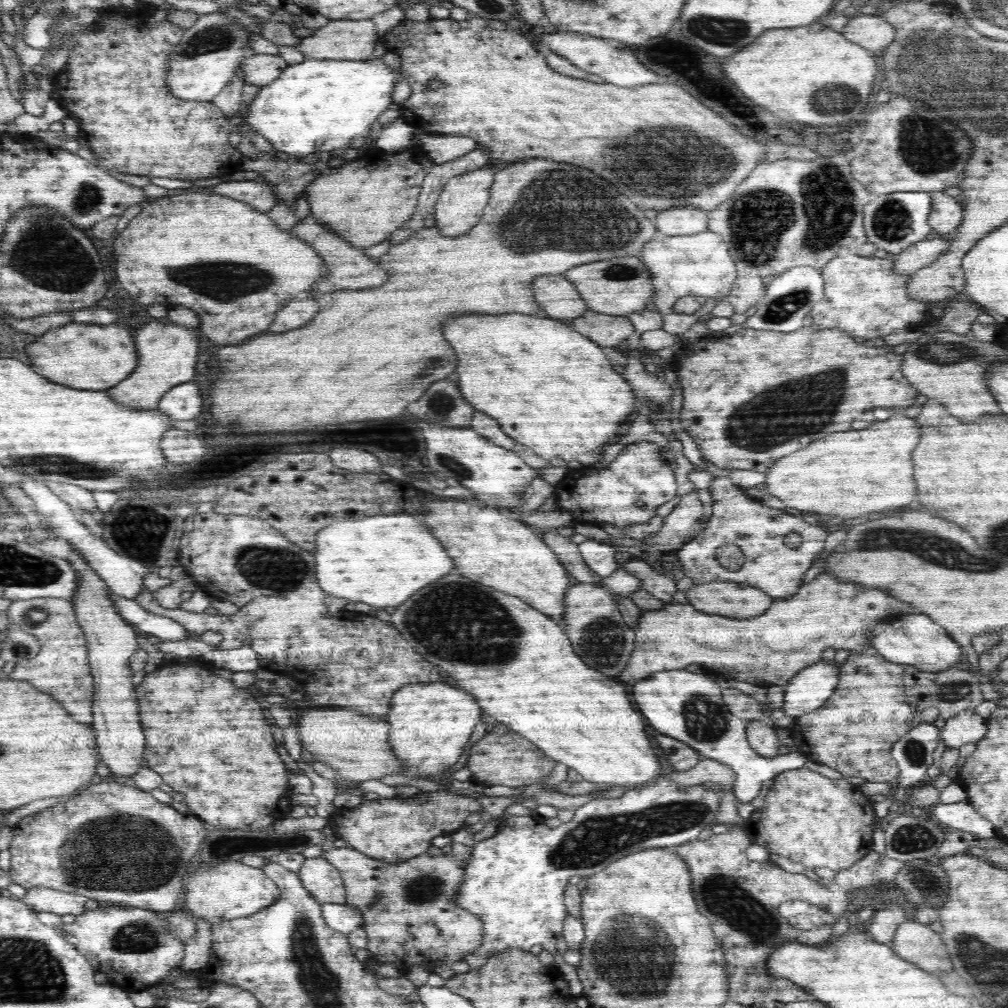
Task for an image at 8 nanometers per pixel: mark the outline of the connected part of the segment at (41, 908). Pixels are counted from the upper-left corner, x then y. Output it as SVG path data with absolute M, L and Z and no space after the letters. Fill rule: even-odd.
M44 887L26 889L23 901L37 913L53 912L60 916L74 914L77 917L90 907L85 896Z

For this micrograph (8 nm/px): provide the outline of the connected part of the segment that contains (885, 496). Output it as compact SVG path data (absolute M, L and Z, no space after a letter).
M892 416L888 422L874 422L864 430L848 430L830 434L814 444L806 446L800 452L794 452L782 460L778 460L768 472L767 479L761 488L774 494L787 506L787 510L802 510L799 514L824 514L824 516L840 516L840 518L860 518L868 514L880 514L886 510L896 510L918 500L916 482L912 478L914 464L912 452L920 442L920 428L914 418L908 416Z

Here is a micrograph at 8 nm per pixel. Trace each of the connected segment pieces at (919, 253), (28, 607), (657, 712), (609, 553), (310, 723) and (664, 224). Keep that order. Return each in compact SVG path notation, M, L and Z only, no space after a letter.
M930 236L927 239L920 240L916 244L902 250L900 254L893 256L894 273L910 275L928 264L932 264L934 260L938 260L938 256L942 252L948 250L949 237Z
M38 598L12 601L7 609L10 625L33 634L40 643L40 650L32 660L16 664L10 679L26 681L60 702L72 718L86 725L93 724L94 683L89 665L88 641L80 628L72 601L58 598Z
M697 668L655 672L634 686L638 710L648 718L650 726L694 748L703 758L718 760L736 773L734 794L739 801L738 813L745 822L757 810L753 801L763 797L762 784L776 779L781 772L804 767L808 761L800 751L792 750L776 758L764 757L750 746L746 719L735 717L725 706L722 687L709 677L708 671Z
M591 540L578 544L578 550L588 568L599 577L606 578L619 567L619 551L612 545Z
M326 709L306 712L300 718L298 738L304 750L310 750L309 758L318 758L322 763L336 769L338 777L352 781L376 780L382 776L402 776L404 761L396 759L390 747L388 734L390 723L366 713L350 712L350 709Z
M678 205L678 208L662 210L656 218L656 228L668 236L698 234L708 230L709 216L694 205Z

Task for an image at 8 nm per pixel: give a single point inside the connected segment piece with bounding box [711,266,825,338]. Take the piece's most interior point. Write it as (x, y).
(790, 296)

